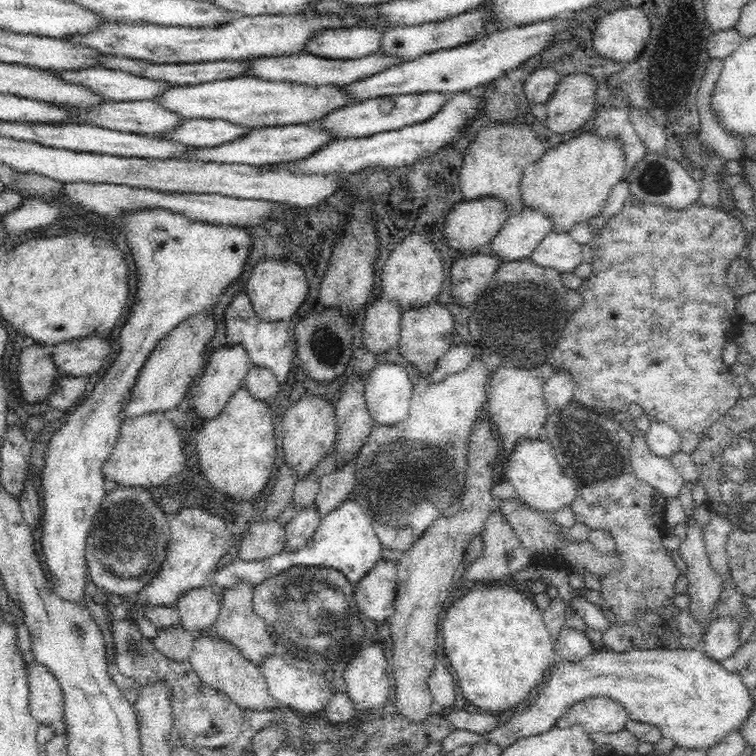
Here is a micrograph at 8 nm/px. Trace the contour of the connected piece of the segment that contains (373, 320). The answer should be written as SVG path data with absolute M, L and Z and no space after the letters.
M377 299L365 310L362 328L364 349L374 354L382 354L398 342L402 312L398 304Z

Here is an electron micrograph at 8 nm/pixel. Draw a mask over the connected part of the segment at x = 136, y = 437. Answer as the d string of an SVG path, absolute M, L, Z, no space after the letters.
M155 412L127 418L110 456L104 462L103 477L126 487L147 489L162 485L190 464L180 446L182 437L170 413Z

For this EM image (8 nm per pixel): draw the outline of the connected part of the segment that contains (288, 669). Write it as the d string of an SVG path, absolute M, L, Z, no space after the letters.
M278 655L266 658L262 664L261 673L266 680L269 696L272 696L281 707L289 707L305 715L310 716L324 711L334 694L332 684L328 684L328 680L324 680L326 678L322 678L310 670L300 670L300 668L288 666Z

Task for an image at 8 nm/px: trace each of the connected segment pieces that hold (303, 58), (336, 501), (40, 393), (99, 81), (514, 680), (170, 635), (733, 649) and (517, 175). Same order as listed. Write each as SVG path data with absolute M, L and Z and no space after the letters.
M378 50L377 53L357 59L340 60L322 58L310 53L298 53L294 56L259 58L253 61L245 61L245 63L251 64L251 75L262 80L301 82L302 84L337 84L345 87L353 82L384 72L393 66L401 65L406 61L408 60L401 58L401 56L392 56L383 50Z
M355 461L347 462L342 468L335 469L326 476L320 477L318 494L314 500L314 507L321 520L340 506L356 484Z
M34 343L18 352L18 384L22 398L28 404L44 403L48 395L54 392L54 382L59 373L52 363L50 350L49 346Z
M104 67L62 71L57 75L61 76L66 82L87 86L102 98L116 102L154 101L162 93L178 86L178 84L172 84L164 80L152 80L120 69L114 70Z
M514 581L482 582L476 585L447 609L440 629L444 636L446 654L458 675L462 695L481 711L496 714L522 704L531 691L537 689L536 685L542 682L549 659L556 651L556 644L552 643L535 601L517 589Z
M181 624L168 628L168 630L159 630L156 638L153 640L157 652L178 663L188 661L194 648L196 635L191 635Z
M718 618L708 626L702 640L701 651L710 660L722 664L741 648L741 625L732 618Z
M492 123L489 127L483 128L482 134L478 134L476 142L468 151L470 152L466 152L466 158L458 174L463 201L472 202L484 197L494 197L505 204L507 218L522 214L525 205L520 196L520 186L524 172L545 154L534 131L528 129L528 125L518 123Z

